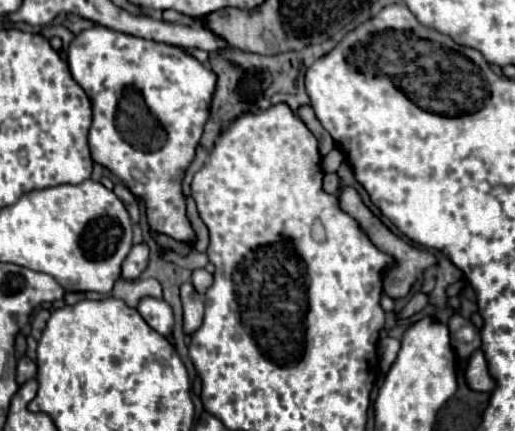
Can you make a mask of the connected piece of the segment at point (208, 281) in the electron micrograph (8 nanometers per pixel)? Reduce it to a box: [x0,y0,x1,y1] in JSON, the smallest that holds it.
[192,268,212,294]

